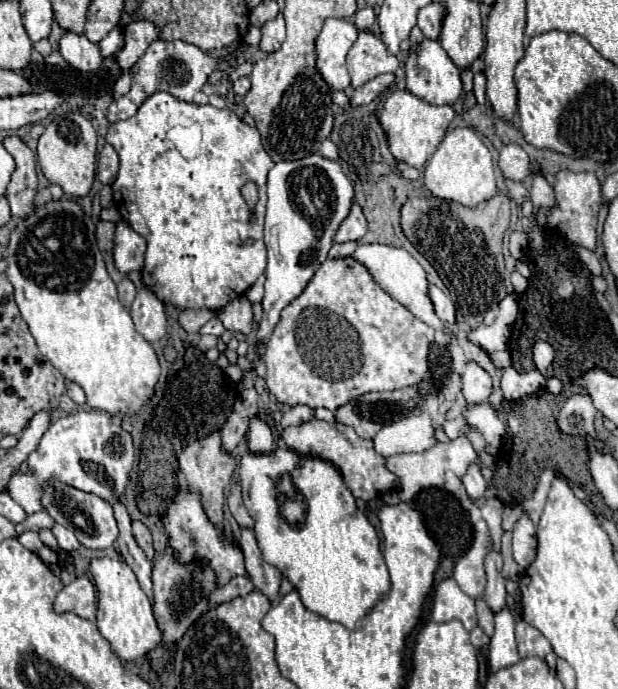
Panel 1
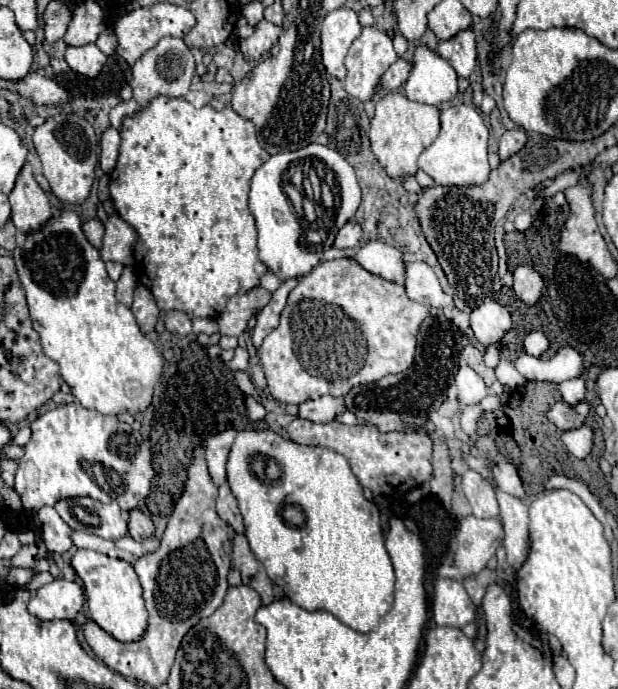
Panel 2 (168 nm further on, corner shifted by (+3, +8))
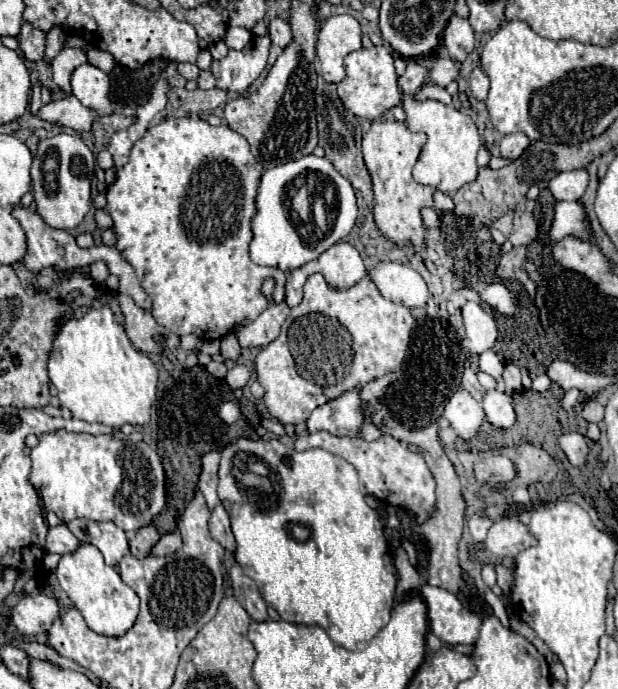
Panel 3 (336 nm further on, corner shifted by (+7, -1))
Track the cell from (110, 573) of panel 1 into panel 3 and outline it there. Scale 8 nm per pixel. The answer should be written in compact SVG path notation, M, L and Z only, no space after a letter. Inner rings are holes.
M80 544L72 554L64 554L58 562L56 576L90 630L104 636L122 636L134 626L138 616L138 594L122 582L120 574L112 566L104 564L104 558L96 546Z

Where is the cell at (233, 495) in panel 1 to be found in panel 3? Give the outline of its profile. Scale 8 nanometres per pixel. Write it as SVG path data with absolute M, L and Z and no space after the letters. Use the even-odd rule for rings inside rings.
M218 504L212 510L212 516L210 516L210 534L228 552L234 552L236 550L236 540L234 540L234 534L230 530L230 518L228 518L228 512L224 510L222 504Z

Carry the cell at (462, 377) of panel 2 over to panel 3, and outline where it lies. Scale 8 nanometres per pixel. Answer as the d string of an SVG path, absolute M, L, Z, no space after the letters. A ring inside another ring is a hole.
M460 388L448 402L444 410L444 418L456 430L456 434L464 440L470 440L478 434L484 422L484 410L480 402L476 402L464 388Z

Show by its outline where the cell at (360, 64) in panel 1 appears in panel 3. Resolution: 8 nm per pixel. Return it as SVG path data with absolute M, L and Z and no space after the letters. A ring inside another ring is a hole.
M376 44L374 48L358 50L346 56L346 78L338 84L338 96L342 104L356 114L358 118L376 120L382 118L386 112L390 112L400 102L400 90L398 90L398 76L394 72L394 58L392 52L384 44Z

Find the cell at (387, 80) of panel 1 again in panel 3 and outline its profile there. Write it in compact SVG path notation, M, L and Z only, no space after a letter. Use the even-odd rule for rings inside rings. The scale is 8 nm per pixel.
M410 60L404 76L398 78L398 88L404 90L404 92L410 92L410 94L416 94L424 86L426 76L428 76L428 70L424 66L420 66L420 64Z

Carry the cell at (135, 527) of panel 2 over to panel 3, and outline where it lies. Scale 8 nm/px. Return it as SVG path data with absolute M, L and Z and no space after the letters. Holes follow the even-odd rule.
M154 526L140 528L134 534L134 538L130 536L130 552L132 552L132 556L136 556L136 558L150 556L150 552L152 552L152 548L154 548L154 544L158 540L160 540L160 534L158 534L158 530Z

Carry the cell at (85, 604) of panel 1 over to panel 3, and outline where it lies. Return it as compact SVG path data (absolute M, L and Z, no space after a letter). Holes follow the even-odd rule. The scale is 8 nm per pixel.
M34 594L22 596L12 608L10 622L22 636L34 636L38 632L48 632L56 616L60 616L56 598L50 594Z

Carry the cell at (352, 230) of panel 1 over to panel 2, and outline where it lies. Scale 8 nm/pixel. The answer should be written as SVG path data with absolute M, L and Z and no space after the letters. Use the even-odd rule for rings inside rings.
M350 219L336 235L336 247L358 247L362 241L362 227L354 219Z

